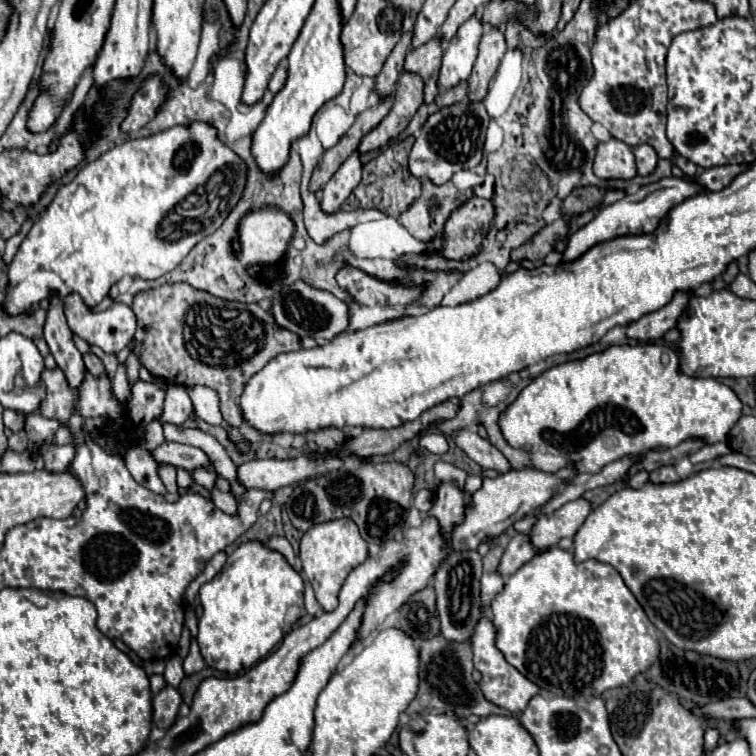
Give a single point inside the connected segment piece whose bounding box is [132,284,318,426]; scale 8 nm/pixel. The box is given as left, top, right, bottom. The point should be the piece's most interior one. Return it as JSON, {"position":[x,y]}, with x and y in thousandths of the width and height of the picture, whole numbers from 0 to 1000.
{"position":[246,447]}

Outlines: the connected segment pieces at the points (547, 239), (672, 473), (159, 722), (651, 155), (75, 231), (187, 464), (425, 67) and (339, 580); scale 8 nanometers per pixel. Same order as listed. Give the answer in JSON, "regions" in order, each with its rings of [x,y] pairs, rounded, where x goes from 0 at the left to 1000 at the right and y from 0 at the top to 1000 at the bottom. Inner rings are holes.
{"regions":[[[[741,288],[730,296],[722,296],[712,310],[706,310],[696,323],[690,323],[688,328],[677,331],[677,344],[688,347],[688,344],[717,344],[728,331],[733,331],[735,317],[751,312],[751,299],[749,294]]],[[[889,616],[884,619],[870,619],[868,624],[860,627],[860,638],[862,640],[894,640],[899,632],[894,627],[894,622]]],[[[217,907],[204,923],[201,923],[201,952],[209,963],[225,963],[233,952],[235,937],[238,937],[241,921],[233,910]]],[[[847,190],[847,193],[836,196],[836,201],[839,201],[839,209],[841,209],[841,222],[844,222],[847,233],[857,233],[857,230],[862,230],[868,225],[870,204],[865,201],[862,193]]],[[[270,161],[230,167],[204,180],[177,183],[151,193],[130,212],[116,214],[93,243],[77,251],[63,278],[29,317],[11,352],[11,378],[3,399],[5,413],[11,418],[40,415],[56,397],[66,397],[69,389],[79,394],[106,389],[111,402],[122,407],[164,365],[206,370],[228,360],[259,320],[291,302],[304,280],[304,251],[310,275],[323,238],[323,214],[286,183],[286,169]]],[[[217,585],[217,587],[206,590],[198,601],[209,614],[228,614],[228,616],[243,619],[243,622],[254,622],[254,619],[278,614],[275,603],[265,593],[235,587],[235,585]]],[[[571,50],[569,56],[558,58],[556,63],[548,63],[537,71],[534,95],[548,95],[561,108],[561,138],[571,138],[579,116],[577,116],[577,95],[582,93],[582,74],[585,74],[585,58],[582,50]]],[[[437,688],[434,693],[413,696],[397,714],[397,741],[405,765],[410,767],[421,799],[429,810],[439,810],[447,799],[447,783],[458,762],[487,738],[487,722],[479,714],[471,693],[466,688]]]]}

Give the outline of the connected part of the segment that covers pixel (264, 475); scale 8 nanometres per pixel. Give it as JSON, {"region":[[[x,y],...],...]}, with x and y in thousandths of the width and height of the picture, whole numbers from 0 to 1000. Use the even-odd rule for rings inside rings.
{"region":[[[410,598],[397,601],[386,608],[331,608],[315,616],[315,632],[328,648],[365,648],[370,643],[381,643],[418,627],[447,622],[452,616],[455,611],[442,601]]]}

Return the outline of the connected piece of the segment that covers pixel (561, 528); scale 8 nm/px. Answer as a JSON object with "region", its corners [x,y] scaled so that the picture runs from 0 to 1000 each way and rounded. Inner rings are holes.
{"region":[[[770,659],[746,667],[743,672],[733,675],[728,683],[714,683],[704,701],[698,704],[701,717],[709,728],[720,728],[728,722],[735,722],[741,712],[757,712],[775,683],[780,680],[780,667]]]}

